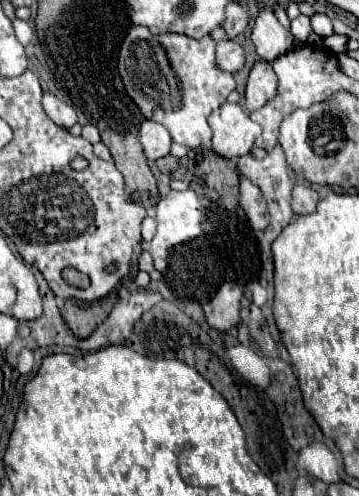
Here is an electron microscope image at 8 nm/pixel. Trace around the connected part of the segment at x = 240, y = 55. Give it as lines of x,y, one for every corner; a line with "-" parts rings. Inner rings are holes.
235,40
217,42
217,64
229,72
241,70
245,66
245,48

